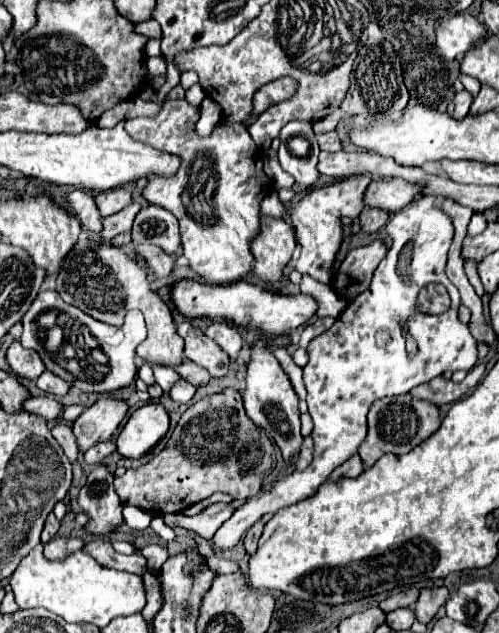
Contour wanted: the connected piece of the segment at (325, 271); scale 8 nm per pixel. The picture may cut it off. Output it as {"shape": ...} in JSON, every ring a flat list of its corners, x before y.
{"shape":[[360,176,360,178,348,178,342,182,336,182,332,186,312,190,298,202,294,202,288,210,292,218,292,228,296,232,296,240,302,246,302,254,296,262,298,272,312,272,312,278,330,284,334,276,334,262,336,254,342,246,344,240,344,228,342,228,342,218,356,218,360,216,364,208,364,192,368,184,372,182,370,176]]}

